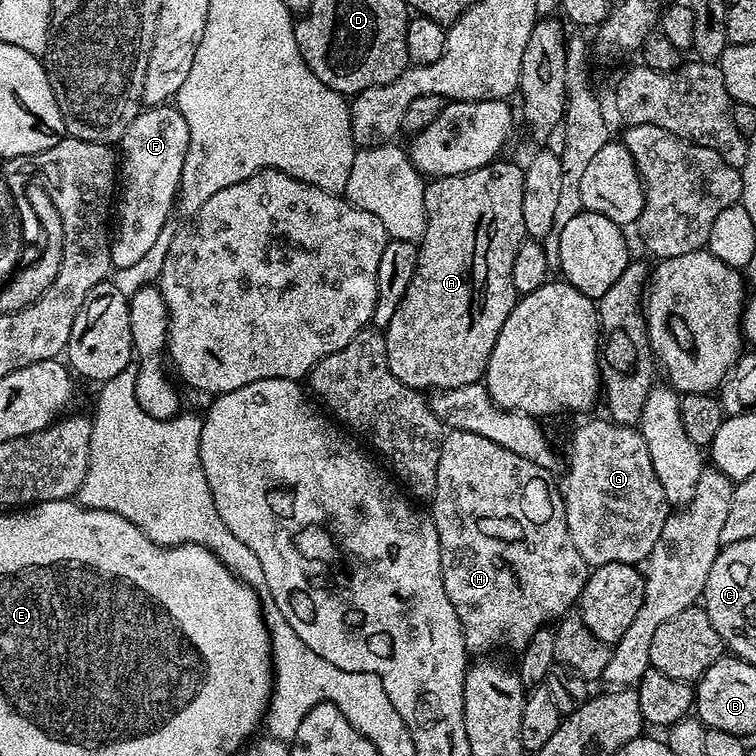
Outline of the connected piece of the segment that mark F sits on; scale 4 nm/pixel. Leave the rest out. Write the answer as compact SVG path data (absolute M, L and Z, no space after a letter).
M148 106L143 109L141 115L134 118L134 122L130 122L130 126L126 130L126 134L118 145L118 208L120 204L120 221L114 224L114 235L111 237L112 241L112 267L119 270L119 268L132 268L135 264L140 264L152 252L152 247L160 240L160 235L164 232L164 223L168 220L168 215L171 214L172 208L174 212L174 205L178 200L178 193L180 190L180 179L182 178L182 166L186 162L186 150L190 142L190 130L186 130L186 118L182 118L182 114L174 106Z

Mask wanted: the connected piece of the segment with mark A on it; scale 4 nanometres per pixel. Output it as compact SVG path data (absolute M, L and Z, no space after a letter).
M497 158L492 163L482 166L473 172L463 172L457 176L437 176L427 181L424 189L424 205L428 211L428 225L424 231L424 239L419 241L418 266L414 270L414 278L410 278L410 286L406 286L406 294L402 294L402 302L394 310L394 318L382 330L386 342L386 358L394 378L402 382L408 388L425 390L443 390L457 388L458 386L470 386L477 383L483 377L486 366L490 362L490 350L494 350L494 342L498 342L498 333L510 318L510 310L514 310L518 293L514 290L514 254L518 254L518 246L526 239L524 223L522 222L522 182L524 181L524 169L518 163L511 164L505 158Z

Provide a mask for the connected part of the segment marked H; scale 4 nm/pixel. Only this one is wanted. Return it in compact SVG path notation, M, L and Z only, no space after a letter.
M452 430L445 435L440 447L438 486L436 495L430 501L430 507L432 507L430 515L438 530L440 565L442 566L442 582L446 586L446 598L450 598L450 606L454 606L454 614L458 614L458 622L462 622L464 641L469 653L492 654L495 648L500 648L503 644L513 648L513 653L523 652L540 628L559 621L560 617L567 616L573 611L574 605L579 601L582 590L586 586L590 566L582 558L582 554L578 554L578 546L574 546L574 538L570 538L570 530L566 524L563 491L558 487L557 481L555 484L548 476L551 476L549 469L539 468L534 462L514 454L514 450L506 450L498 446L498 442L490 442L490 438L482 438L482 434Z

